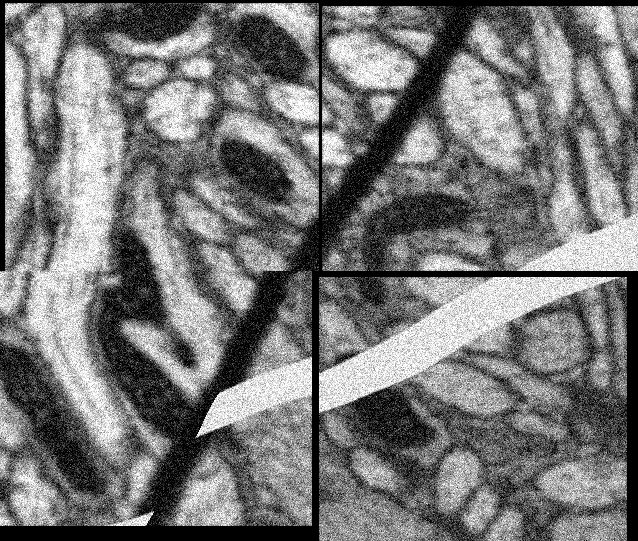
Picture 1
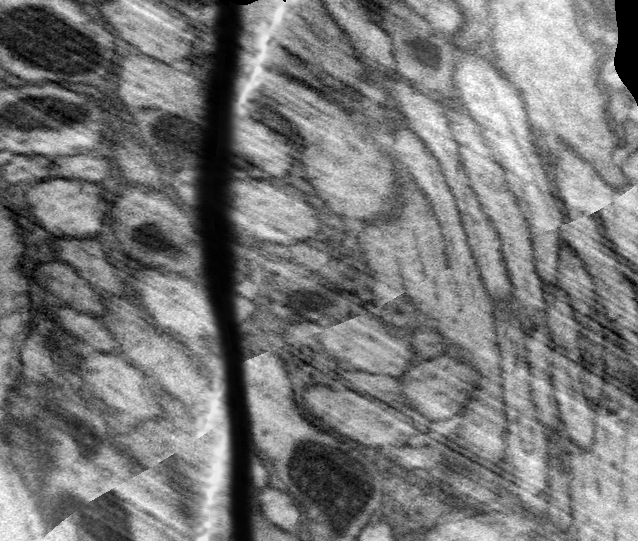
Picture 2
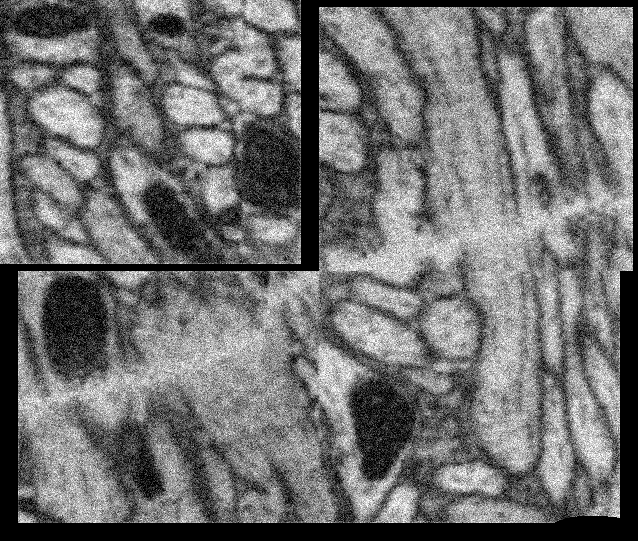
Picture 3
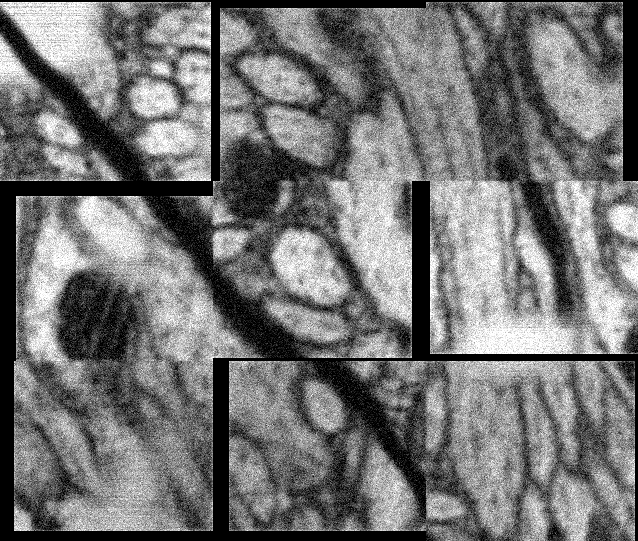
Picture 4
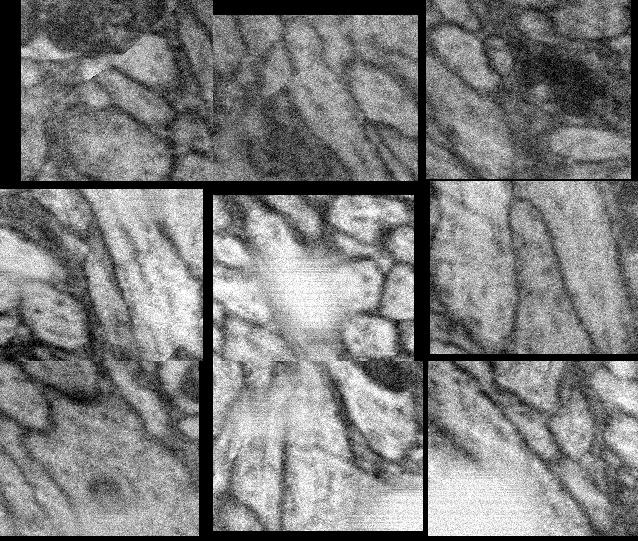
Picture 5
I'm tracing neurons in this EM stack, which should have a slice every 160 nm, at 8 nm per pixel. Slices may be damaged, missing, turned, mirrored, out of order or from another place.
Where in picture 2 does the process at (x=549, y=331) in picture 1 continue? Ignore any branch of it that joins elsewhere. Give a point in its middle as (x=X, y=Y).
(x=438, y=388)

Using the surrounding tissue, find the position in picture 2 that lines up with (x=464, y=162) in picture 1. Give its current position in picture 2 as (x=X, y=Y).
(x=372, y=249)

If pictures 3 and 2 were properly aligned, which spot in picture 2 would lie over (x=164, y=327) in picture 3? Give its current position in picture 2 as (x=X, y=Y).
(x=130, y=422)

